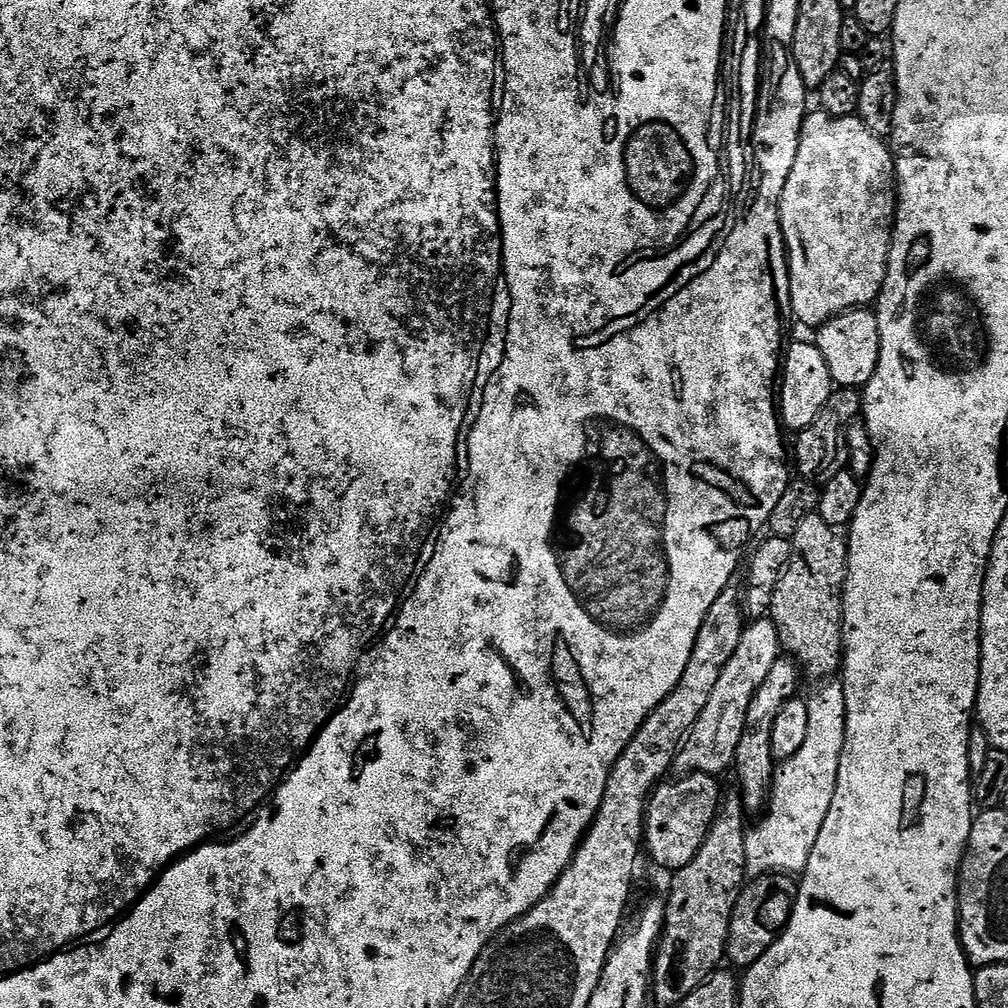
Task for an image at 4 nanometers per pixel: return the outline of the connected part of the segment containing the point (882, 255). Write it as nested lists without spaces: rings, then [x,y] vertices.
[[[812,110],[804,117],[804,129],[800,132],[798,158],[790,170],[790,178],[782,190],[780,199],[780,229],[784,235],[784,246],[788,253],[788,277],[790,278],[790,309],[800,324],[805,324],[811,330],[823,327],[828,320],[842,315],[852,309],[863,309],[871,305],[884,290],[884,280],[888,277],[888,255],[892,245],[892,229],[896,218],[896,201],[898,189],[896,186],[896,162],[891,147],[881,137],[875,136],[870,129],[860,121],[859,115],[830,116],[823,110]]]

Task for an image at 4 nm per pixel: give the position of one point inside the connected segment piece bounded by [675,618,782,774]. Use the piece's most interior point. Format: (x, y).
(711, 747)

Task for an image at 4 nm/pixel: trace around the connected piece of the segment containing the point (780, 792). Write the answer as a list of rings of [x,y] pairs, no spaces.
[[[824,682],[813,696],[807,697],[810,710],[810,727],[806,734],[806,742],[802,750],[794,754],[794,758],[783,761],[776,769],[772,780],[772,795],[769,796],[766,811],[760,825],[751,829],[746,838],[746,869],[753,877],[769,874],[800,874],[808,864],[810,850],[814,850],[814,842],[818,842],[818,834],[822,834],[822,822],[826,822],[826,814],[830,814],[830,806],[834,802],[834,790],[838,782],[838,766],[842,758],[842,746],[846,742],[846,694],[843,683]]]

